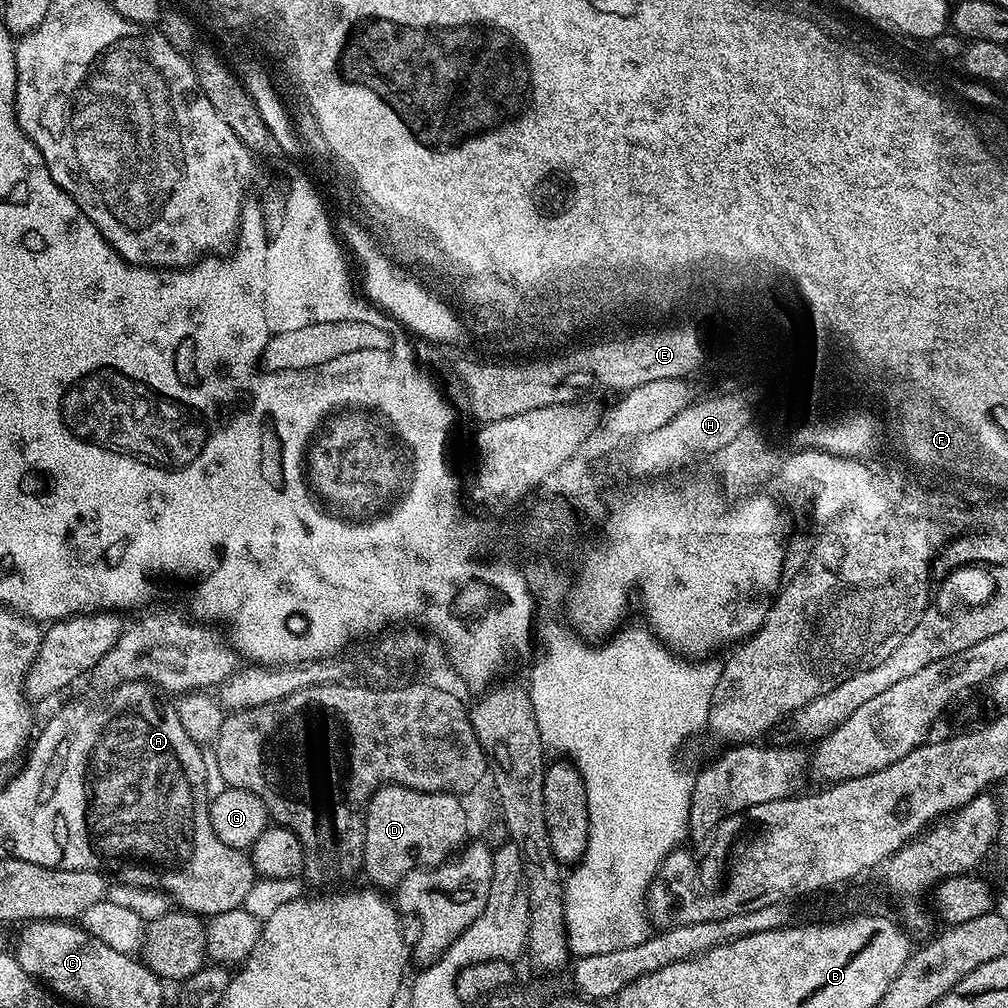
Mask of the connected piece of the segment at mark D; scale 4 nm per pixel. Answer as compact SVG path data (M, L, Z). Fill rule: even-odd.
M394 783L384 785L369 798L362 816L362 831L362 872L380 890L395 889L400 879L416 868L437 868L444 861L453 859L470 840L459 795L423 792Z

